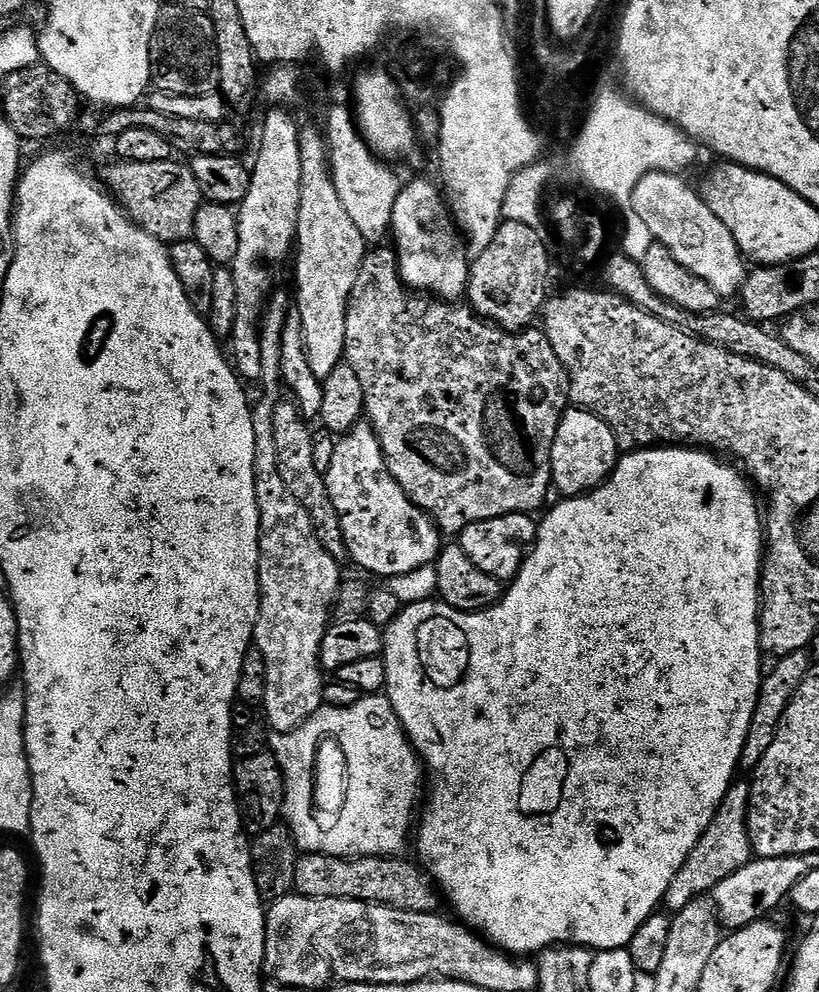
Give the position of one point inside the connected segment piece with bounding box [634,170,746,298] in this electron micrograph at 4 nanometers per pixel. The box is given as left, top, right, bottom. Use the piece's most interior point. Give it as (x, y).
(680, 218)

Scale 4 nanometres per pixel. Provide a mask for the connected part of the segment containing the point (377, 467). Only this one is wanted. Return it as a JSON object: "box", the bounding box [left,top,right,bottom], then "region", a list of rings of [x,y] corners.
{"box":[324,426,442,578],"region":[[[357,426],[337,439],[334,462],[330,462],[330,470],[326,473],[324,481],[330,498],[334,502],[334,510],[338,510],[347,555],[350,560],[352,556],[353,562],[358,567],[365,568],[366,571],[373,572],[376,576],[391,578],[429,567],[439,556],[442,533],[436,521],[419,508],[392,477],[388,462],[384,459],[384,450],[380,445],[380,440],[371,427]]]}

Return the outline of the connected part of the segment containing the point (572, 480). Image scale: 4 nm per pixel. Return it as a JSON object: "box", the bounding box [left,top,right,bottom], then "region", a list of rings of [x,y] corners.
{"box":[552,406,622,498],"region":[[[579,406],[569,407],[560,420],[552,447],[552,483],[564,498],[582,496],[603,484],[616,469],[622,449],[616,445],[618,433],[603,416]]]}

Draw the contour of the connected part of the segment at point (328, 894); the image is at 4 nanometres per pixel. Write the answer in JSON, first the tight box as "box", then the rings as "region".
{"box":[294,850,441,912],"region":[[[319,850],[305,851],[294,874],[295,891],[310,898],[346,898],[371,904],[388,904],[398,910],[436,912],[441,893],[419,863],[395,856],[327,856]]]}

